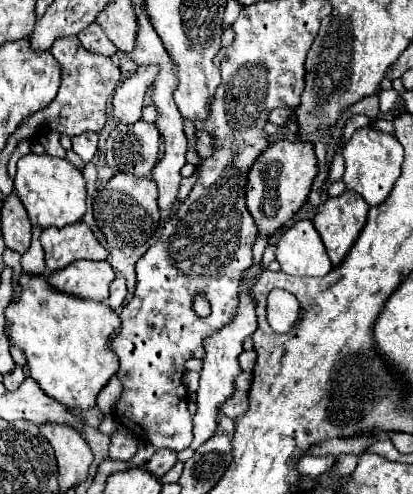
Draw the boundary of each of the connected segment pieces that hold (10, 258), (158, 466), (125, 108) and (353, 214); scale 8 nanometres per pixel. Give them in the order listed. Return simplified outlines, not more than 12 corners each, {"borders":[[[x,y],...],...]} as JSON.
{"borders":[[[5,250],[3,262],[13,268],[15,280],[15,298],[19,298],[19,278],[21,270],[21,256]],[[157,450],[145,470],[161,478],[177,462],[171,450]],[[155,66],[119,84],[111,102],[115,124],[141,120],[143,96]],[[345,190],[319,204],[313,224],[333,266],[343,262],[369,206]]]}

